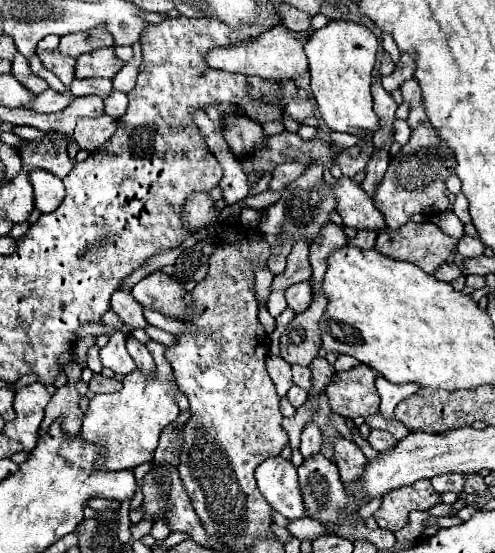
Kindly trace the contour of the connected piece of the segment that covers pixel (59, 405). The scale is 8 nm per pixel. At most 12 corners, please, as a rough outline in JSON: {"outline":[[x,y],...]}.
{"outline":[[66,364],[68,384],[58,388],[46,406],[40,436],[62,420],[68,436],[80,434],[82,412],[76,382],[82,368]]}

